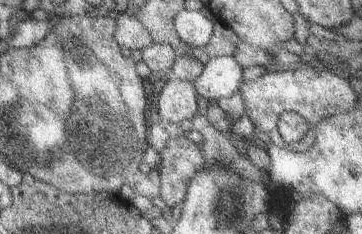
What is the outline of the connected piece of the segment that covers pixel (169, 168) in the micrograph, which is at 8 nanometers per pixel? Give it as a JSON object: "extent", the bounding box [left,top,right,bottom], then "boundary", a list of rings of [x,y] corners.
{"extent":[157,136,206,209],"boundary":[[[169,136],[159,157],[157,174],[160,199],[169,209],[174,205],[180,206],[192,175],[206,169],[203,151],[184,136]]]}

